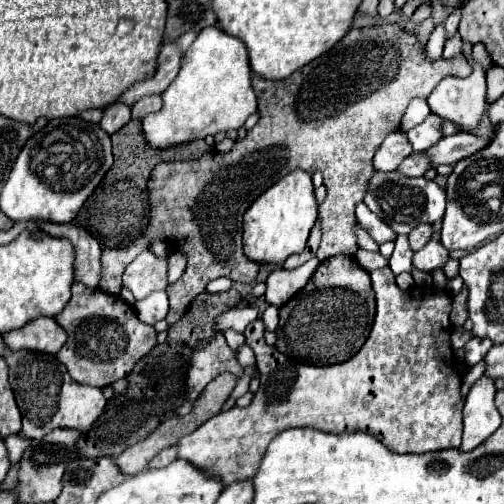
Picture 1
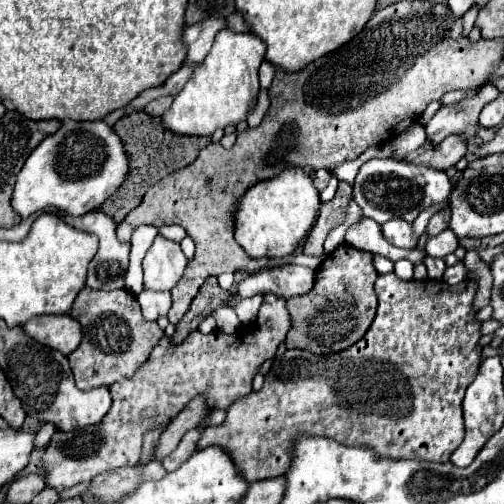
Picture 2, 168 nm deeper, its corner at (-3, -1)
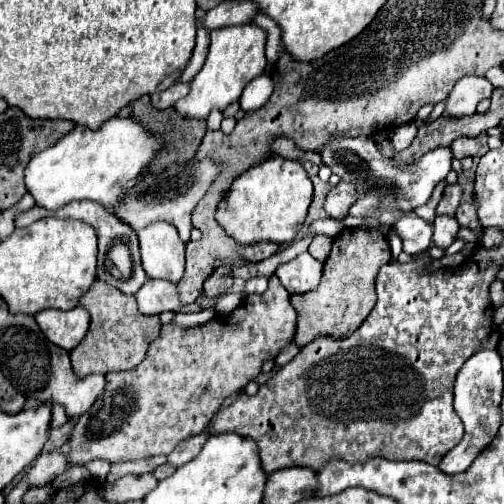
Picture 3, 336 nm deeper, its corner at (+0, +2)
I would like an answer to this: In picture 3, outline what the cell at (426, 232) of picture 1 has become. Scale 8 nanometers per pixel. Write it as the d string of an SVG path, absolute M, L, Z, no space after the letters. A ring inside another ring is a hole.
M457 184L447 186L437 204L437 216L455 216L459 200L461 200L461 188Z

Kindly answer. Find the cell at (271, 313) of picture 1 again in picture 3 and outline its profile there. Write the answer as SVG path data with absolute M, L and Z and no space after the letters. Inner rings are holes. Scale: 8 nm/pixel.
M275 274L269 278L269 288L265 294L249 294L245 300L245 310L239 308L231 316L197 328L177 328L175 324L165 324L137 368L129 372L105 374L105 392L97 398L91 410L75 422L75 428L71 432L67 446L69 450L65 454L69 466L87 466L91 460L107 460L111 464L131 462L141 460L147 454L167 456L181 440L201 434L225 398L243 390L261 372L261 364L265 360L273 360L283 346L293 342L297 312L289 302L289 292L281 286Z

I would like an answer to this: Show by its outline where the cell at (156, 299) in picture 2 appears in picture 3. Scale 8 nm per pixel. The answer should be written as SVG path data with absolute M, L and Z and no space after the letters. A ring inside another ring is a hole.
M147 280L141 290L135 294L141 314L161 314L165 310L179 312L179 296L177 286L165 280Z

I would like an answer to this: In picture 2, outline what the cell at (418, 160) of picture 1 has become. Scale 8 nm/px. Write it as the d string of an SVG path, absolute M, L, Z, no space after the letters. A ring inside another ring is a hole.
M452 135L452 137L446 137L434 149L428 149L422 155L418 155L414 163L426 163L426 165L432 165L434 169L448 169L456 165L464 155L466 155L466 143L458 135Z

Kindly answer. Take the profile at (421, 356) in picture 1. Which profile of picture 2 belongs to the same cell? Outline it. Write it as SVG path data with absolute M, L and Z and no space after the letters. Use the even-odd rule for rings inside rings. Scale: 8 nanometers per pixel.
M394 273L378 275L378 311L370 329L358 343L332 355L314 355L304 349L292 349L282 357L274 357L264 387L236 399L220 425L206 427L198 441L198 449L210 445L226 449L248 483L286 473L292 459L292 447L300 433L332 437L348 447L370 447L378 457L386 459L446 463L464 439L462 399L480 367L482 347L478 345L478 339L482 337L482 323L476 319L478 311L472 305L478 285L474 281L462 281L458 285L432 279L424 281L402 281Z

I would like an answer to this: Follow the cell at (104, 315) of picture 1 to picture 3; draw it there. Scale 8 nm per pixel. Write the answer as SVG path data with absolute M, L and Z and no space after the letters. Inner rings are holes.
M95 280L93 286L81 296L79 306L89 310L89 314L91 314L91 324L89 324L87 336L81 340L81 344L77 348L71 350L71 366L79 378L85 378L89 374L107 374L113 370L131 370L133 366L137 366L145 358L145 352L147 352L151 340L157 338L157 334L159 334L159 316L141 314L137 310L135 296L121 294L121 290L109 286L101 280Z

